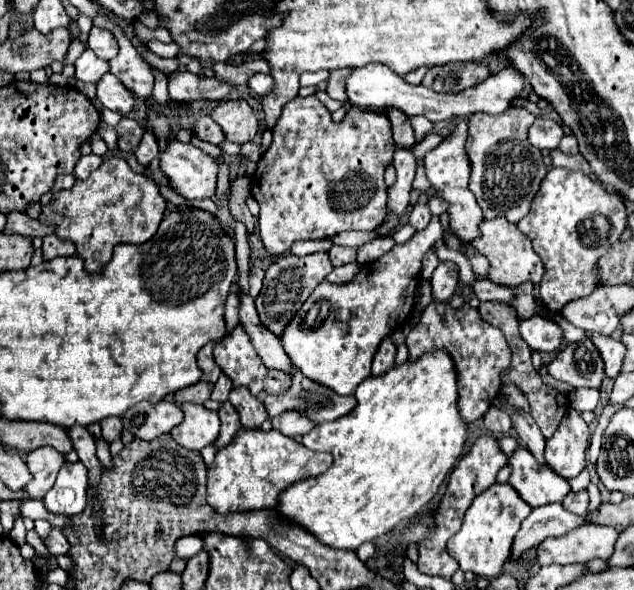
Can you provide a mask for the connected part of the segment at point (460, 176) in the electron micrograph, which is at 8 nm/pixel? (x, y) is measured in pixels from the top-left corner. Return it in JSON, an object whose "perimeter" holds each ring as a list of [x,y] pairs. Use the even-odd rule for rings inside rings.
{"perimeter":[[[459,121],[459,125],[433,149],[425,155],[425,175],[435,191],[437,197],[447,201],[447,213],[449,213],[449,225],[451,231],[461,241],[473,241],[479,235],[479,221],[483,221],[483,213],[475,201],[475,195],[469,191],[469,175],[471,175],[471,163],[465,153],[465,141],[467,141],[467,121]]]}

